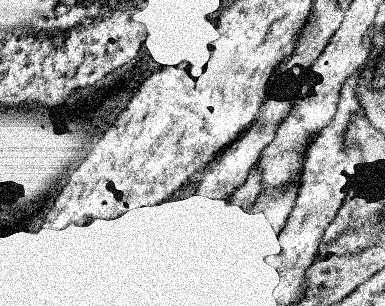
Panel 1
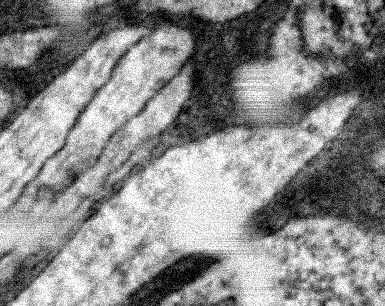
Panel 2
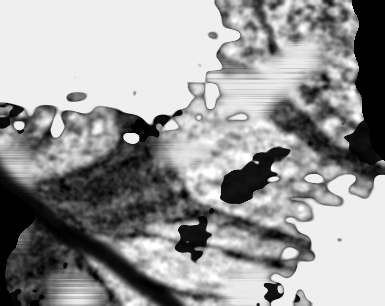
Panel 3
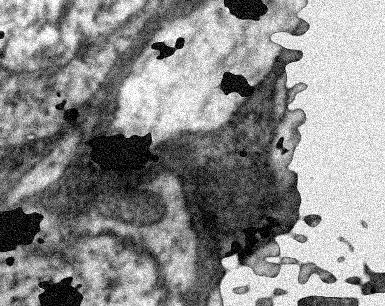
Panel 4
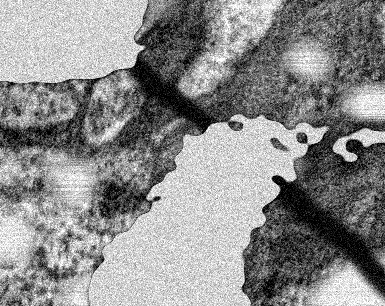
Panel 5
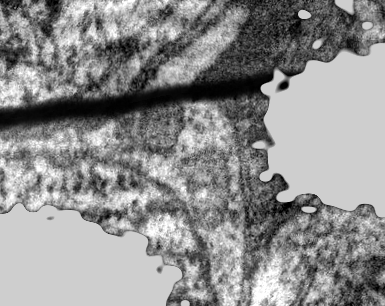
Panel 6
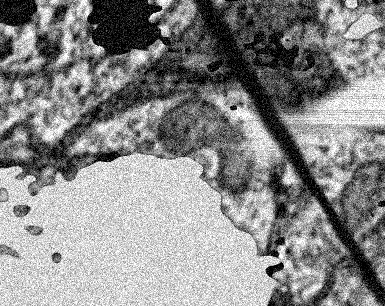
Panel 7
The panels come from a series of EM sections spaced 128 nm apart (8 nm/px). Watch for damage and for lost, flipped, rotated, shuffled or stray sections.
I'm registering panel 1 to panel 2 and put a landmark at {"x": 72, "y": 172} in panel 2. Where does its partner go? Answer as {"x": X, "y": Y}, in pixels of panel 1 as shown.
{"x": 305, "y": 107}

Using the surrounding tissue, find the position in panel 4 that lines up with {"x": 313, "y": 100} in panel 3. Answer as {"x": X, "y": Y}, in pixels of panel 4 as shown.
{"x": 149, "y": 13}

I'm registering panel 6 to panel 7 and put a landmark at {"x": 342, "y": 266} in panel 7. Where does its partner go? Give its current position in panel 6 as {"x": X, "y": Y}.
{"x": 324, "y": 260}

